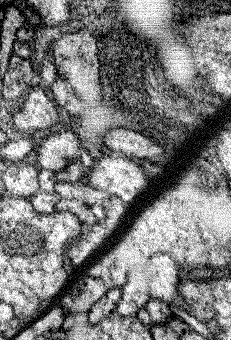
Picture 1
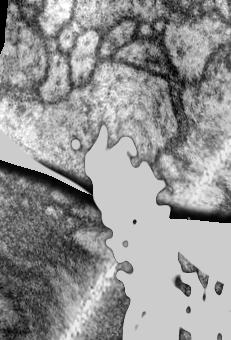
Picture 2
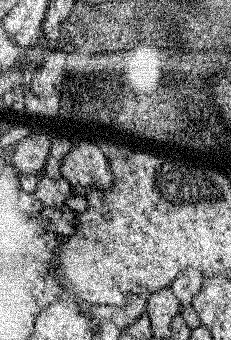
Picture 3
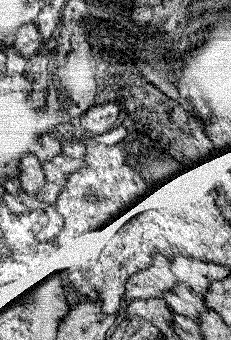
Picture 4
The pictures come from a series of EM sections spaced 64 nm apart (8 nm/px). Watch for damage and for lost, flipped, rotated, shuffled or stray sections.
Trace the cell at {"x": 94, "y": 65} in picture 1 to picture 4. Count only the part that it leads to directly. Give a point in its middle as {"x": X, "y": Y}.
{"x": 49, "y": 17}

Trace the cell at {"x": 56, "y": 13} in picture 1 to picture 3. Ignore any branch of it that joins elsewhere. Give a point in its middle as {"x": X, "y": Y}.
{"x": 25, "y": 22}

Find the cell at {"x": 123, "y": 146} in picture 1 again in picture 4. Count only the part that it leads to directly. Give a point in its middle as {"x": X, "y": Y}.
{"x": 98, "y": 119}

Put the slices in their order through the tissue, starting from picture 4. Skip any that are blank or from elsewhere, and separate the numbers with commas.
4, 3, 2, 1

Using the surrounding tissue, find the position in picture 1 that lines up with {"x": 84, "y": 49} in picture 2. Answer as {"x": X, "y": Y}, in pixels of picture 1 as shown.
{"x": 136, "y": 294}

